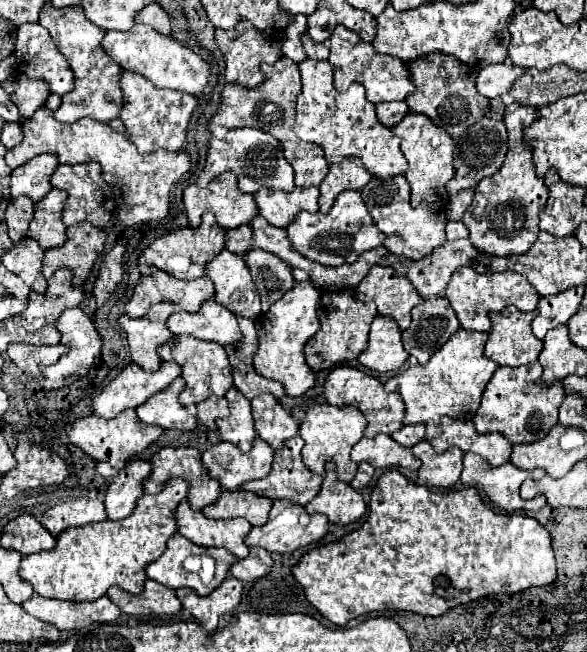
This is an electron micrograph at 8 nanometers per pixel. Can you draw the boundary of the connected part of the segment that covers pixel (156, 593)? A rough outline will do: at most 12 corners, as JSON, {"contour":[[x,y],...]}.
{"contour":[[152,579],[132,595],[110,587],[108,597],[128,615],[174,615],[176,591]]}

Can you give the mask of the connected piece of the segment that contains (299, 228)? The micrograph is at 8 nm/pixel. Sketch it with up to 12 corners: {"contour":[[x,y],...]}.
{"contour":[[360,191],[286,229],[304,257],[338,267],[382,245]]}

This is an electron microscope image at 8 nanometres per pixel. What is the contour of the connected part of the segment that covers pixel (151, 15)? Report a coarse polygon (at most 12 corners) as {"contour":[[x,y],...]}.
{"contour":[[158,3],[136,13],[136,23],[152,25],[162,35],[170,35],[170,17]]}

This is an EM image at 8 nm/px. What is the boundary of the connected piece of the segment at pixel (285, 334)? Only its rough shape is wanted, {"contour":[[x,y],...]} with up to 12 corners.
{"contour":[[296,281],[256,319],[254,369],[300,397],[316,383],[304,345],[320,291]]}

